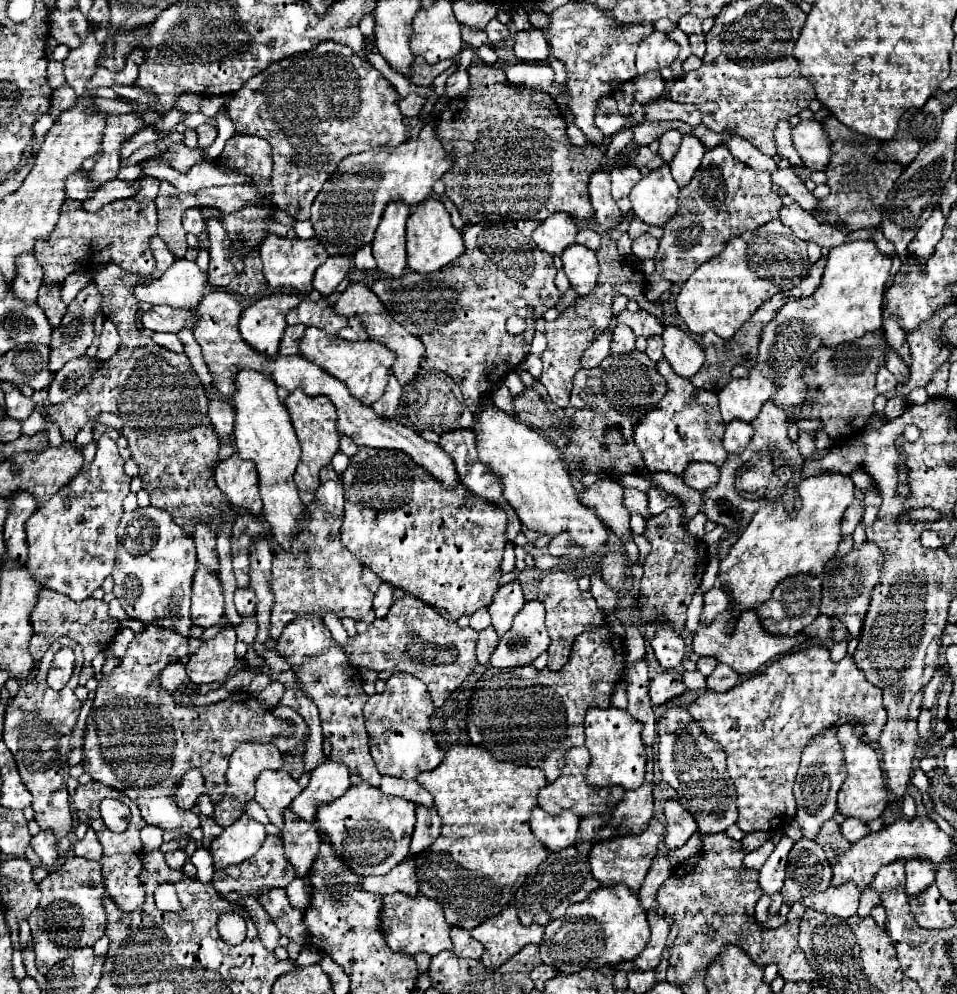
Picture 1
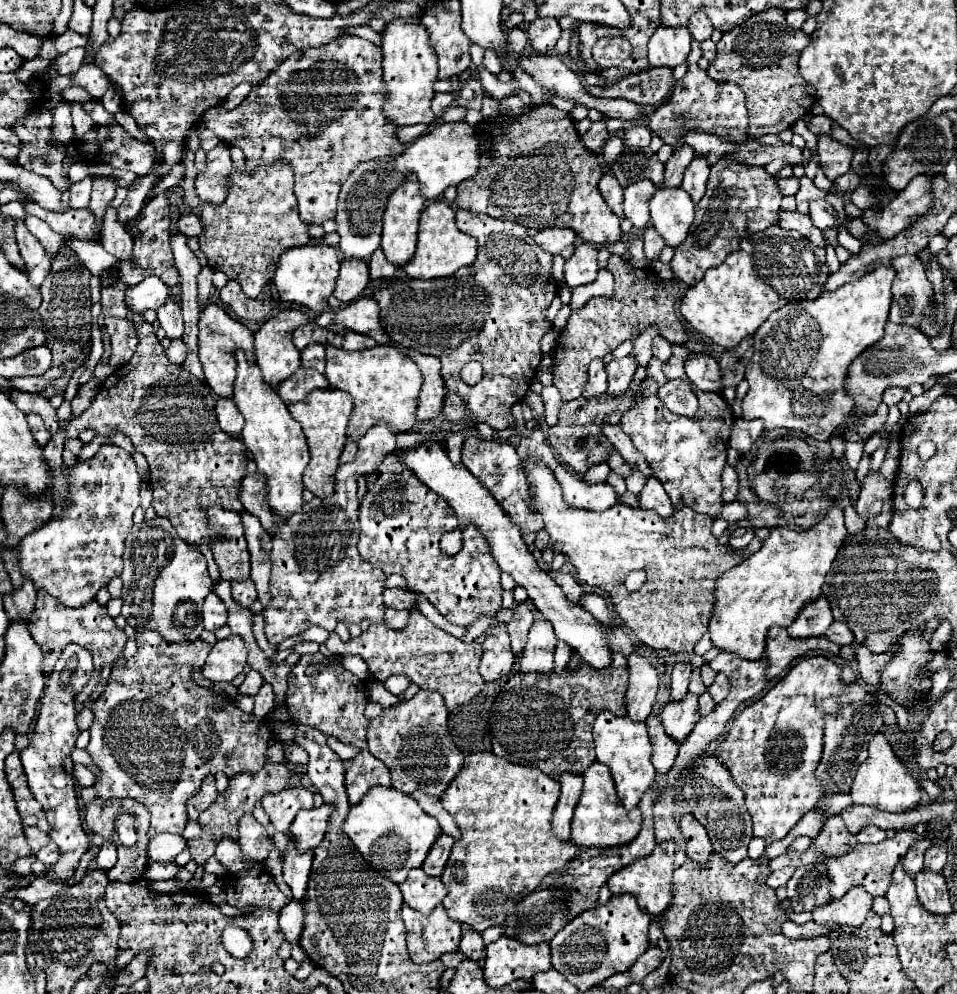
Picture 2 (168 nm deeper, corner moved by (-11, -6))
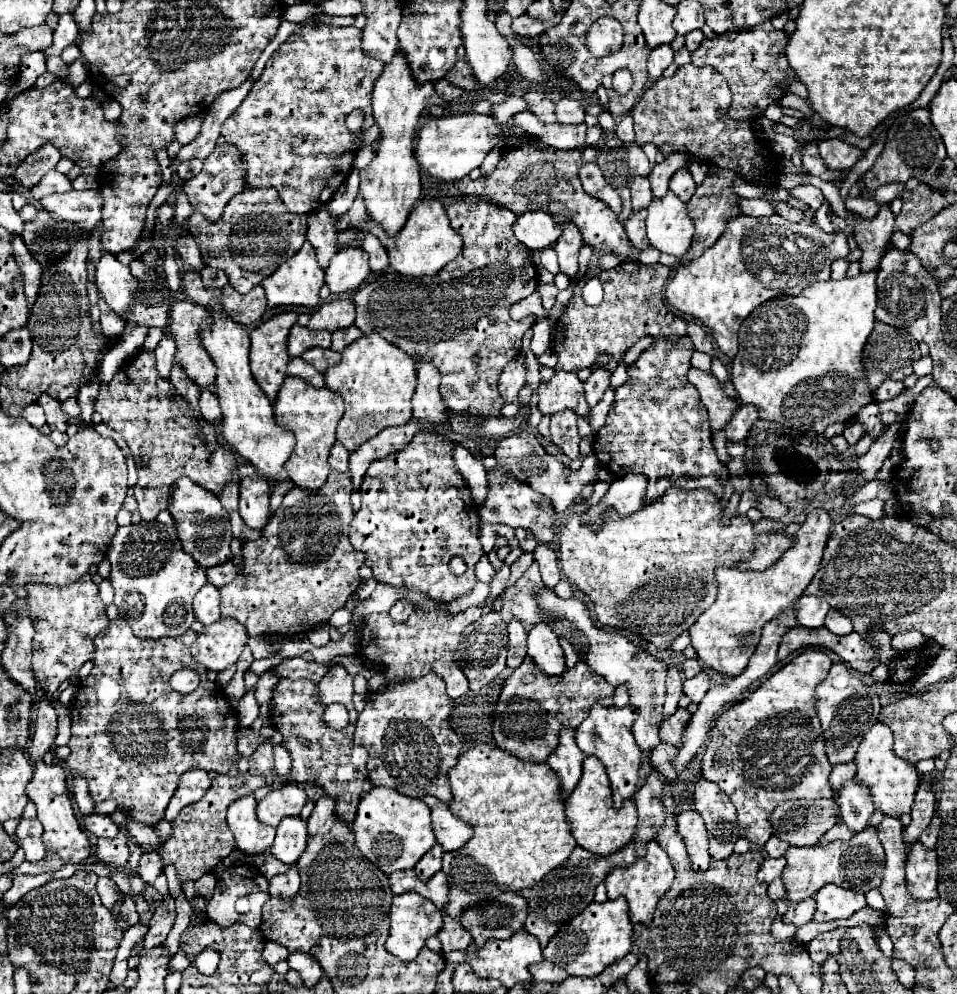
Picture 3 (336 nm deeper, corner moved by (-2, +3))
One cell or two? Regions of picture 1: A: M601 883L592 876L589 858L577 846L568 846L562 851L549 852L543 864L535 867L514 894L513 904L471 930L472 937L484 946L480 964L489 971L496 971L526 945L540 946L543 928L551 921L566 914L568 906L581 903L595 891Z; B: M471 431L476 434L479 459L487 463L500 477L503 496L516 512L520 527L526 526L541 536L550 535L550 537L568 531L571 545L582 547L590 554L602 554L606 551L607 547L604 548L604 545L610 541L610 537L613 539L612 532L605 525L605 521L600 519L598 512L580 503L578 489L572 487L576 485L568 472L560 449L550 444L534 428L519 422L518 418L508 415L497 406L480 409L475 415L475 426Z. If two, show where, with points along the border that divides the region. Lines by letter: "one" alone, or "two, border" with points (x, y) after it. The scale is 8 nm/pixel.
A: two, border (513, 903), (517, 919), (522, 924), (525, 926), (537, 924), (542, 928)
B: one

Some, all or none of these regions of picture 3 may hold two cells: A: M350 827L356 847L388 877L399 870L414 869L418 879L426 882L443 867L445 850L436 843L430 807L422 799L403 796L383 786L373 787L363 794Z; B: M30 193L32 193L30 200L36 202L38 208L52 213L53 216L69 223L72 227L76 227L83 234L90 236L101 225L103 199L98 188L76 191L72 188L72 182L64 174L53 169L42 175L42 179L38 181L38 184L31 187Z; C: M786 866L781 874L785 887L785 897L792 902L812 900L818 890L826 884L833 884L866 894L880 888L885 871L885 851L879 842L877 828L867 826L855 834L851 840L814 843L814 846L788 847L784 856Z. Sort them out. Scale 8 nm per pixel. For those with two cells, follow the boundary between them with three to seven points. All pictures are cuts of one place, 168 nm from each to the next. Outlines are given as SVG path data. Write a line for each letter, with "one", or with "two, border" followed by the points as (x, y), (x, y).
A: two, border (437, 843), (415, 864), (414, 868)
B: two, border (72, 189), (61, 193), (50, 193), (42, 197), (37, 203)
C: one

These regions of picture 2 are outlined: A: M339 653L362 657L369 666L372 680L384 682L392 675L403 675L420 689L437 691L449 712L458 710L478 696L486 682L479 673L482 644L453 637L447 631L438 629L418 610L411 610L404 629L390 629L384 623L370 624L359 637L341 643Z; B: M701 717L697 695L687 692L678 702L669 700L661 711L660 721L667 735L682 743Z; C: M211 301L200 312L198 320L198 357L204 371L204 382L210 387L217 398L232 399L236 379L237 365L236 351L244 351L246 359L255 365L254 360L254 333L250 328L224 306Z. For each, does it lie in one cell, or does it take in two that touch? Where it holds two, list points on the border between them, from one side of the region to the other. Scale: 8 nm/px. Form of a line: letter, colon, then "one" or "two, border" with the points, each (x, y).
A: one
B: one
C: one

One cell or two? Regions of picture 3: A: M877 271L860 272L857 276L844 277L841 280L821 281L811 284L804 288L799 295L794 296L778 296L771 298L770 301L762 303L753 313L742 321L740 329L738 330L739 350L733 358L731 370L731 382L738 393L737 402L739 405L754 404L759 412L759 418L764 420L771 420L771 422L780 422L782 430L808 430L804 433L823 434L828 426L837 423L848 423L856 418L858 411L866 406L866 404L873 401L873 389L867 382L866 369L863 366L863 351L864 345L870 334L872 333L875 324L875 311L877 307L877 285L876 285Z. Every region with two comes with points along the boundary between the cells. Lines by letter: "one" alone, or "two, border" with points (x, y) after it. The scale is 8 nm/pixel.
A: one

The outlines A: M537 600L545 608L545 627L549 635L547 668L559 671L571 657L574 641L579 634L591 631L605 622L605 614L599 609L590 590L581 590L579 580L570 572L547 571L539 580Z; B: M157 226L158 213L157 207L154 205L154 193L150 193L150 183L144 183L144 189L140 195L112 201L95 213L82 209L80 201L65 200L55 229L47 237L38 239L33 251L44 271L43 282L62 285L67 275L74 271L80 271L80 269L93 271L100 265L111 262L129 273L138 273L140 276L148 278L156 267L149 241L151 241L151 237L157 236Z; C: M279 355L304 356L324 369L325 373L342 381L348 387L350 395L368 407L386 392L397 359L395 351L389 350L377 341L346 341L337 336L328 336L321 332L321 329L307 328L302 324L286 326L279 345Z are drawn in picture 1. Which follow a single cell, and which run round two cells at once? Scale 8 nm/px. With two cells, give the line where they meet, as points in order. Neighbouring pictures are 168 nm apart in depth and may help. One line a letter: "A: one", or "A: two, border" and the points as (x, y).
A: one
B: one
C: two, border (307, 328), (299, 341), (300, 354)

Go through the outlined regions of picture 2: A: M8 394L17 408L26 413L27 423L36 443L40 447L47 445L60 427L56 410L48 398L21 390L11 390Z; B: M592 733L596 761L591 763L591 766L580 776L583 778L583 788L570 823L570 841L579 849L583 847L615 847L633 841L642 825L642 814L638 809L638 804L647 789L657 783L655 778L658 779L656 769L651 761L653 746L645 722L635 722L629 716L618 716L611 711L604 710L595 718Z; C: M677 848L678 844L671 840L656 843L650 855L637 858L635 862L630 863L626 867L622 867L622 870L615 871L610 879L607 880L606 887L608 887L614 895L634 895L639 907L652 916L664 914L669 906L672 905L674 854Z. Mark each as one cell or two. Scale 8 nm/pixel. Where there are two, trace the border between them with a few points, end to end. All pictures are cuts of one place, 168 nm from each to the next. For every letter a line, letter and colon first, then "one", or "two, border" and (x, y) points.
A: two, border (26, 415), (34, 412), (51, 435)
B: two, border (596, 760), (600, 761), (609, 770), (619, 801), (628, 810), (634, 807), (637, 808)
C: one

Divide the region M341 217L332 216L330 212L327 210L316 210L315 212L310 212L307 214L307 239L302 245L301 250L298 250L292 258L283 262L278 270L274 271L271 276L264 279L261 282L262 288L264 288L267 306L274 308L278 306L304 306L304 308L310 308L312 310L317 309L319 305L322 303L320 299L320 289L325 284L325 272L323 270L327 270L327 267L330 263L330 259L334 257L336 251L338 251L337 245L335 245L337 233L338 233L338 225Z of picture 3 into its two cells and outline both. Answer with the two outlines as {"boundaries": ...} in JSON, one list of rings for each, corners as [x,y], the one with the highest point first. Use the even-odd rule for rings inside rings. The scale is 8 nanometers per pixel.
{"boundaries":[[[[316,210],[307,214],[307,240],[316,251],[316,258],[321,270],[327,270],[330,259],[338,251],[335,245],[338,225],[341,217],[332,216],[327,210]]],[[[306,239],[301,250],[298,250],[292,258],[283,262],[278,270],[261,282],[264,288],[267,306],[274,308],[278,306],[304,306],[312,310],[317,309],[322,303],[320,299],[320,289],[325,284],[325,272],[321,270],[310,241]]]]}

